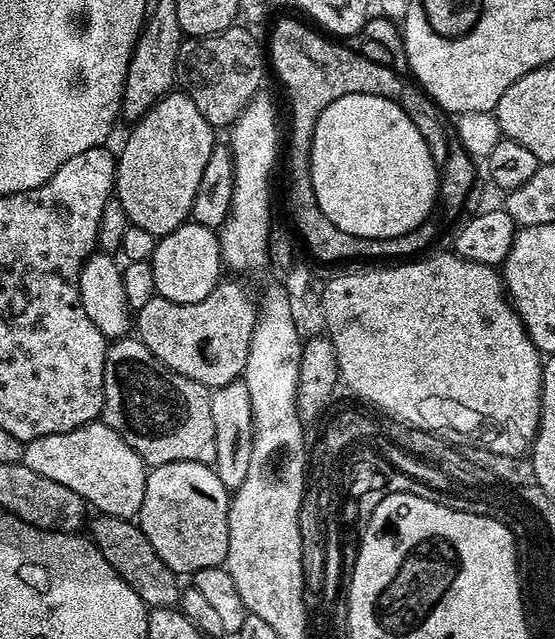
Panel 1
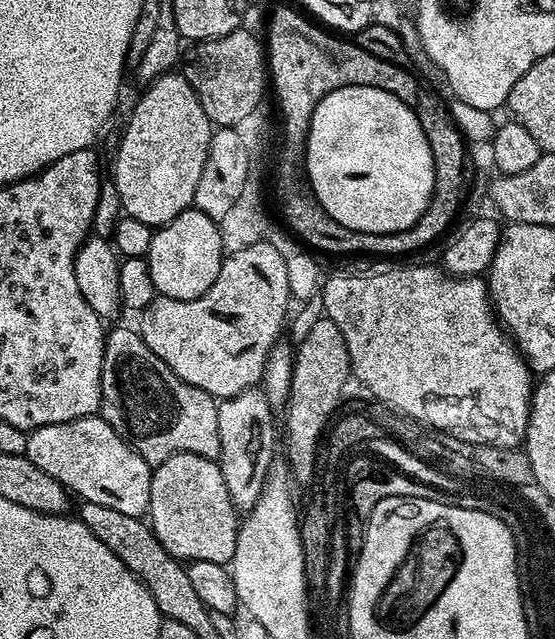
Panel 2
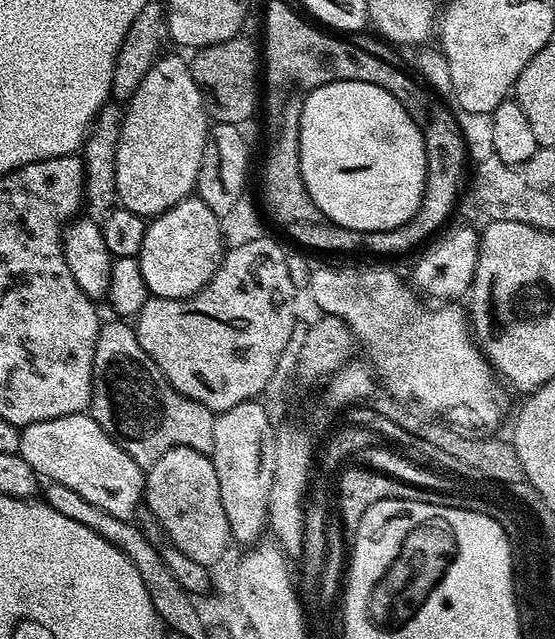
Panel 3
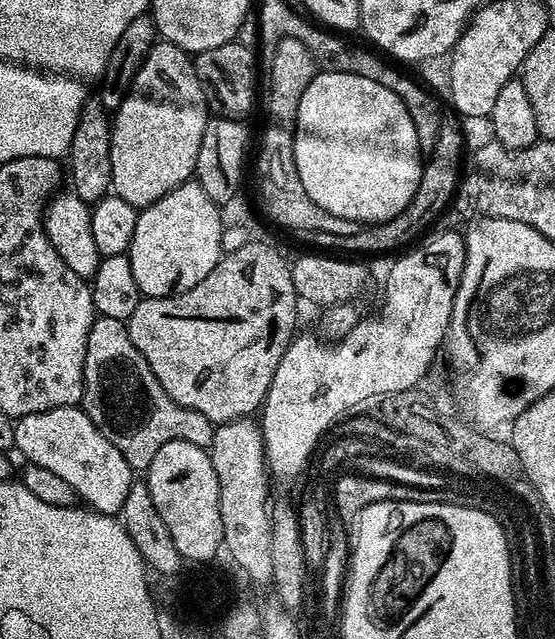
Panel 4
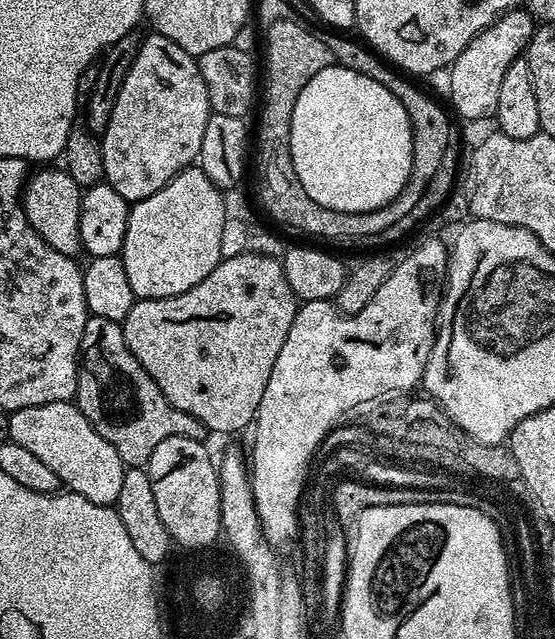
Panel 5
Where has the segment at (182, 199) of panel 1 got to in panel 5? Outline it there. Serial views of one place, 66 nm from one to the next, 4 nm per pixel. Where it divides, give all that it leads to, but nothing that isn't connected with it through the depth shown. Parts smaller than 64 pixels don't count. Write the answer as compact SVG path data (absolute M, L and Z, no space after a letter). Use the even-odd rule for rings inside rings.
M151 35L141 39L137 58L122 82L109 124L105 126L100 140L103 179L129 202L150 198L150 194L162 190L162 186L170 183L199 157L202 134L206 134L206 122L210 115L206 82L202 82L197 57L182 50L178 42L170 42L170 38Z

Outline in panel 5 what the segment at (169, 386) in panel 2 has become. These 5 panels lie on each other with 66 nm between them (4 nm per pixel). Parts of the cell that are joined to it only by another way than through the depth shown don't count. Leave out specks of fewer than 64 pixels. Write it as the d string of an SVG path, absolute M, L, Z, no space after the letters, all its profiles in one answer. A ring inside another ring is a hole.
M88 317L80 343L80 373L74 403L128 466L147 465L150 454L166 438L181 436L203 441L206 436L204 424L198 418L175 408L158 390L142 362L130 354L123 327L110 318Z

